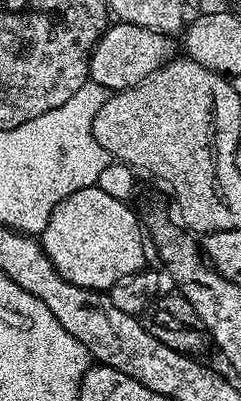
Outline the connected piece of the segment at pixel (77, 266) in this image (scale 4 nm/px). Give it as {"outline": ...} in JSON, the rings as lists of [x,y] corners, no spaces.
{"outline":[[[94,184],[82,191],[74,191],[74,195],[62,199],[62,203],[54,207],[50,215],[50,223],[46,223],[46,227],[38,235],[38,240],[52,266],[62,275],[62,279],[78,287],[107,291],[116,286],[123,277],[139,273],[145,268],[146,237],[142,232],[141,218],[140,221],[136,218],[136,213],[130,205],[127,200],[119,201]]]}

